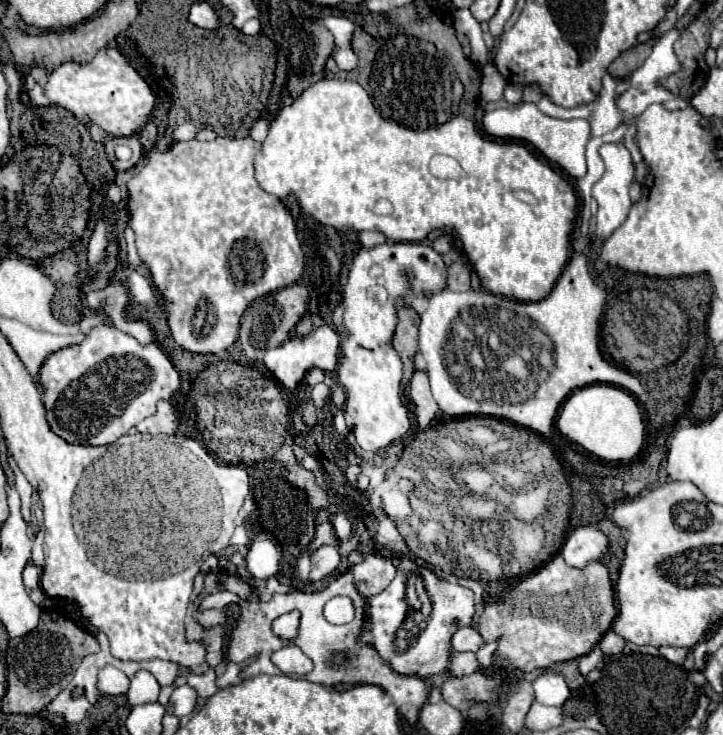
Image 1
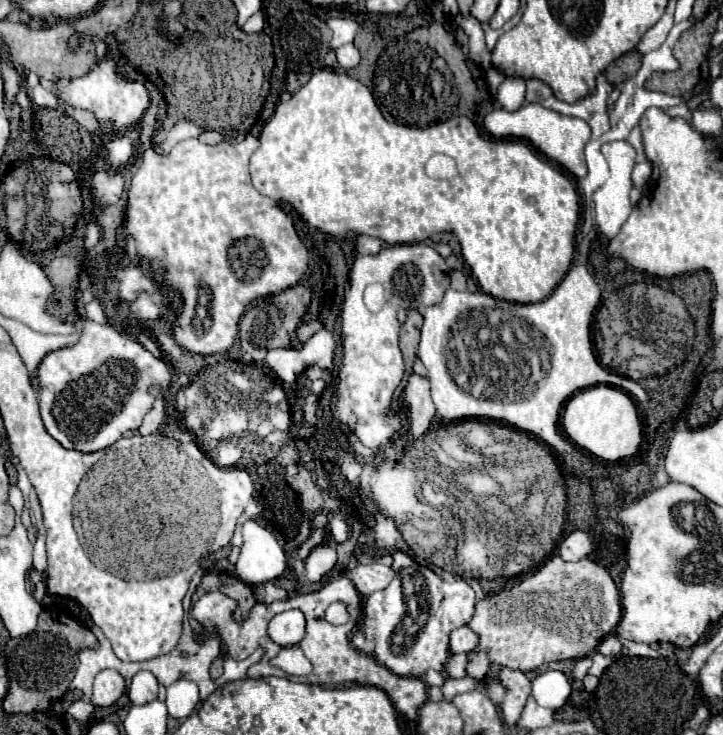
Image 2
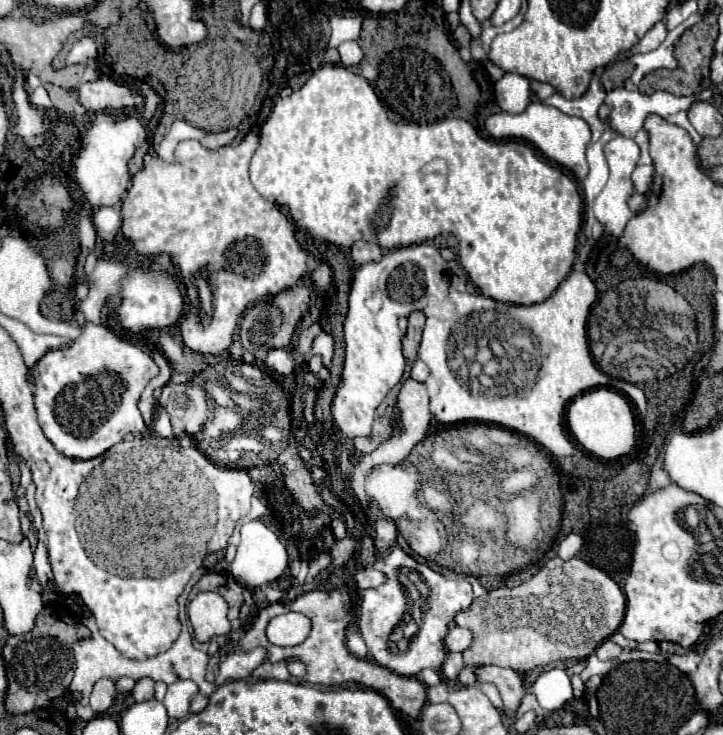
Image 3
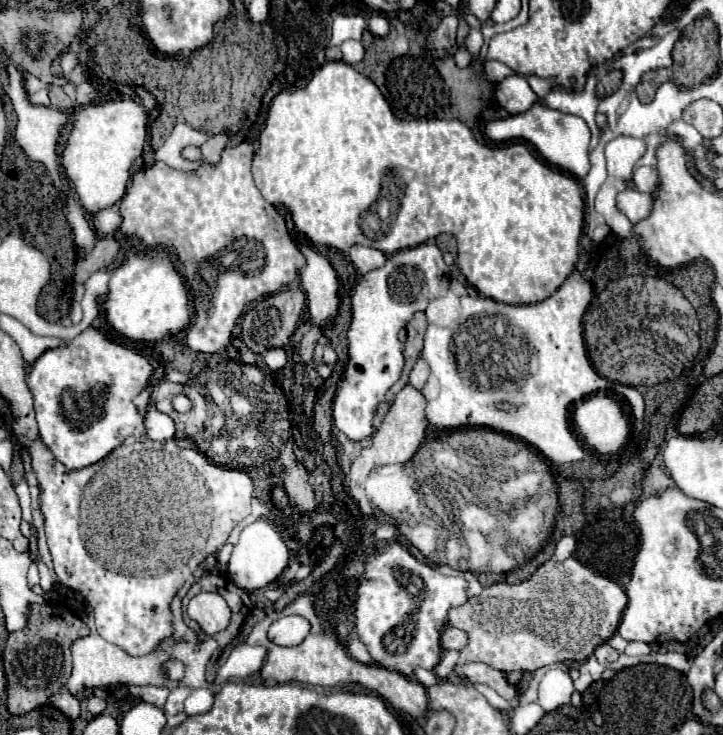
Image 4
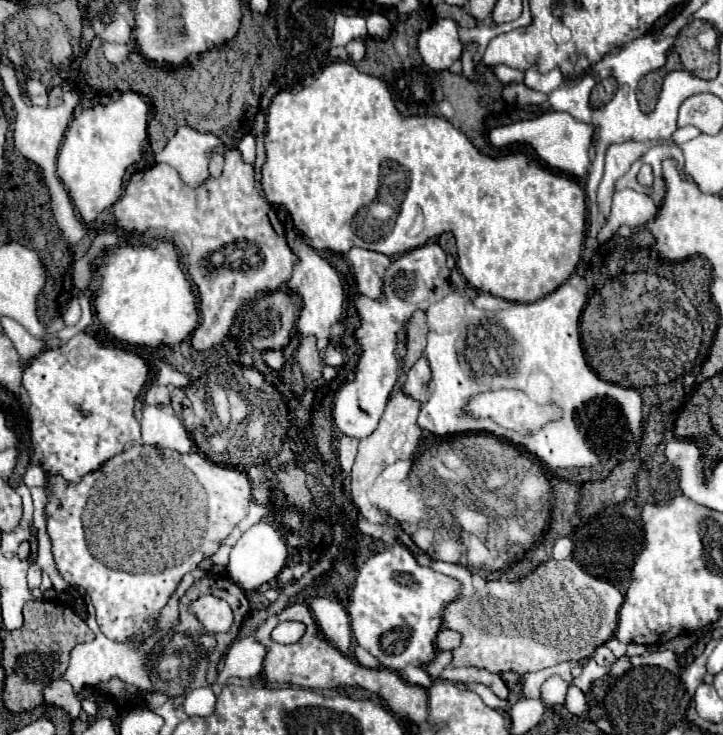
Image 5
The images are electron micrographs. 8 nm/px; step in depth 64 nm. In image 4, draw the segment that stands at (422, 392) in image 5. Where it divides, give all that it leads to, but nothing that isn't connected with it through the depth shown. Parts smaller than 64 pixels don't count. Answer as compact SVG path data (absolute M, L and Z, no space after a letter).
M418 358L418 362L414 364L414 368L412 368L412 372L410 372L408 384L410 384L410 386L414 386L416 390L422 390L422 386L426 384L426 378L428 378L428 374L430 374L430 368L428 368L428 364L426 364L422 358Z

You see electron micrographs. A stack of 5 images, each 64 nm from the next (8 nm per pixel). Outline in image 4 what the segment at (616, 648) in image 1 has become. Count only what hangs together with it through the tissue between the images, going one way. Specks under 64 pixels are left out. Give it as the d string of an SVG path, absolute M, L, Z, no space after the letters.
M604 642L604 644L600 644L600 646L596 648L594 656L596 656L596 660L598 660L600 664L610 664L610 662L616 662L620 654L618 654L608 642Z

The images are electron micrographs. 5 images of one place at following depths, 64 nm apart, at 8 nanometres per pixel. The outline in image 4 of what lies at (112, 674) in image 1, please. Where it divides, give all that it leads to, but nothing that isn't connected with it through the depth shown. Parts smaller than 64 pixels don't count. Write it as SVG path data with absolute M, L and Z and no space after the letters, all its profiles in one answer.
M100 688L100 690L94 690L94 696L88 698L88 712L90 712L92 716L98 716L98 714L106 708L104 694L108 694L106 688Z

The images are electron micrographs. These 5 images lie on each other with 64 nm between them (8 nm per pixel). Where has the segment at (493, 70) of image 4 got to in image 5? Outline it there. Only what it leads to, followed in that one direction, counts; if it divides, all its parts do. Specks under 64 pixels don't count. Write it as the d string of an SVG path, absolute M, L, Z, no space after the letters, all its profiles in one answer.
M498 66L496 74L498 74L498 80L502 80L504 84L520 84L520 82L524 82L524 72L518 70L518 68Z

